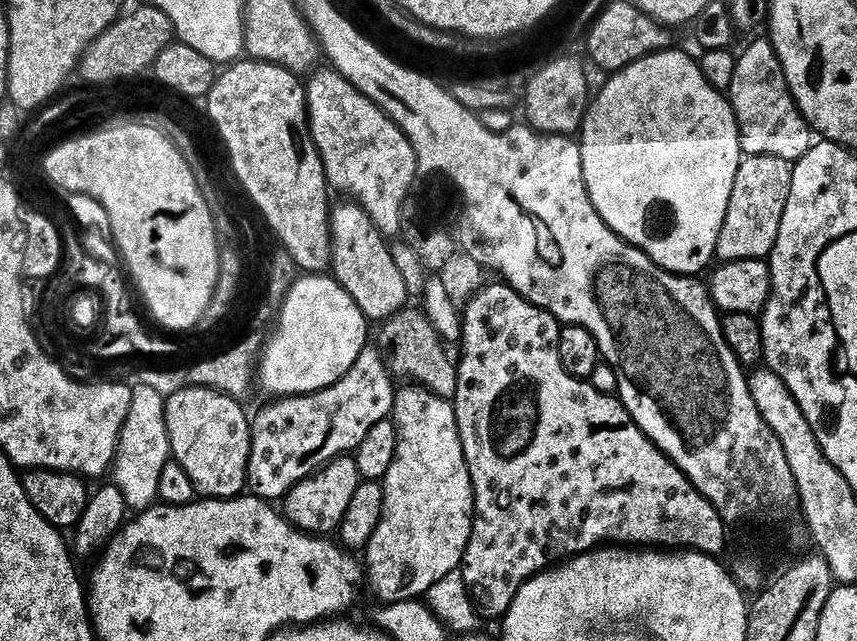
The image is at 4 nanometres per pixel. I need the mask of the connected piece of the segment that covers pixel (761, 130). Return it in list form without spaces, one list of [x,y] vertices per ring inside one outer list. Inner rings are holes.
[[[763,39],[736,56],[734,80],[726,93],[740,131],[740,150],[744,156],[773,156],[795,162],[812,149],[814,132],[796,106],[771,39]]]

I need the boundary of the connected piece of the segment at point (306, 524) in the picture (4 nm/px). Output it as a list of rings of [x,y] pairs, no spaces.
[[[345,454],[336,457],[335,460],[324,465],[319,472],[313,476],[307,476],[302,482],[298,482],[283,497],[283,515],[289,524],[301,532],[309,534],[332,534],[339,529],[342,518],[346,518],[346,509],[350,507],[351,500],[354,499],[354,490],[362,482],[362,477],[355,459],[351,455]]]

